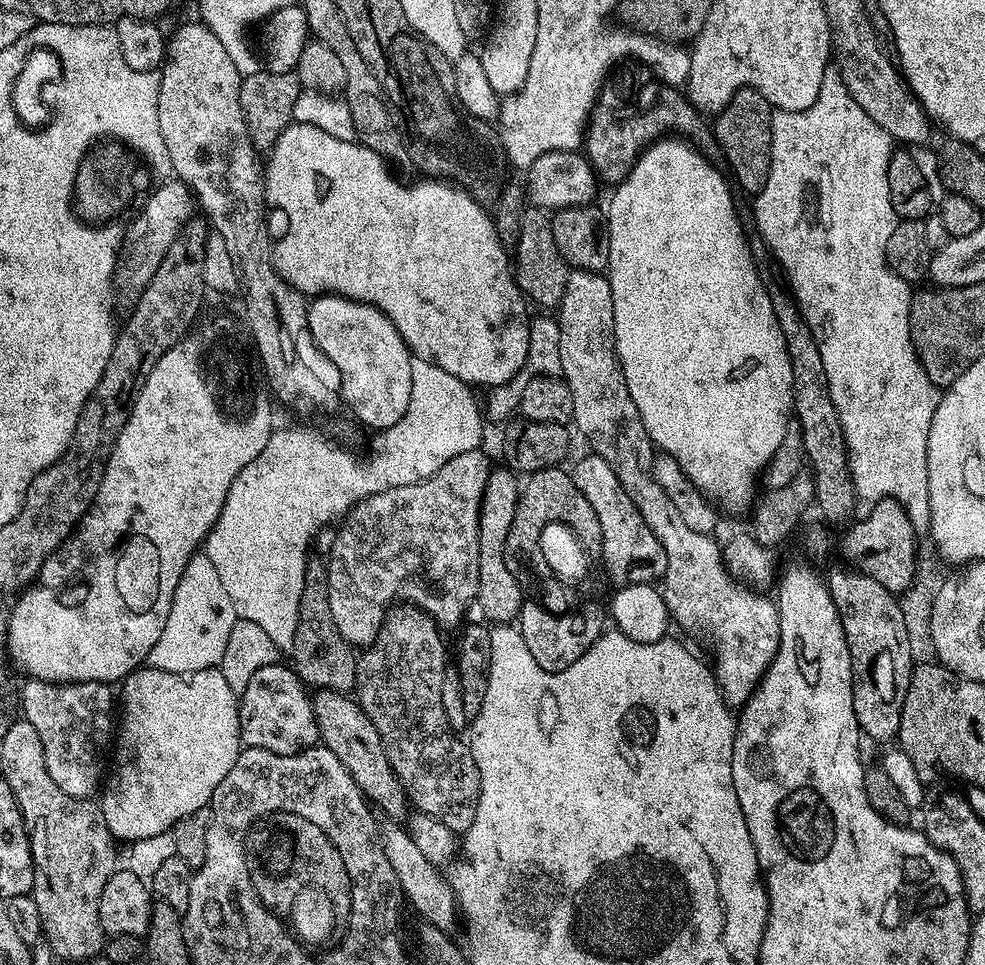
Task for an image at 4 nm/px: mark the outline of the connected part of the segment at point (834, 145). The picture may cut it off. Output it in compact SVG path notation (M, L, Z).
M828 74L822 96L812 110L802 112L802 114L780 114L774 124L774 134L776 134L774 157L771 158L770 175L763 190L755 195L754 218L767 246L784 268L791 286L789 286L791 295L800 307L802 318L818 346L818 354L822 354L822 363L826 365L828 393L838 410L838 418L842 422L844 431L844 441L848 447L848 469L852 471L852 485L856 491L857 501L861 505L874 506L880 500L896 500L908 512L912 527L917 533L927 533L930 522L930 490L926 470L926 442L930 434L930 422L934 418L934 410L938 410L942 392L937 385L932 383L926 370L920 365L920 357L916 354L914 325L910 322L913 285L903 280L887 265L890 237L900 221L890 200L889 192L889 160L894 151L894 141L888 131L878 126L876 122L870 122L862 114L862 110L858 110L858 106L848 98L836 74Z

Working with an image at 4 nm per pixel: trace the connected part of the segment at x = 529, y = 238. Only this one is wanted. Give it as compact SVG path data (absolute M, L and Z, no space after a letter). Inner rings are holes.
M525 207L518 230L518 246L514 249L514 275L520 291L533 305L541 304L544 307L541 309L559 309L562 294L566 294L569 271L568 263L562 258L562 254L558 254L558 246L554 242L552 216L545 209Z

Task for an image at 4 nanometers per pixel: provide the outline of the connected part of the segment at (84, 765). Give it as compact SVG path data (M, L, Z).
M30 678L26 682L18 702L25 710L25 719L38 731L50 778L71 797L93 797L104 776L104 748L109 747L114 732L113 689L104 681L52 684Z

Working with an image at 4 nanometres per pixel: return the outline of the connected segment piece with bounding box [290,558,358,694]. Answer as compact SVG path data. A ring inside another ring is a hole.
M309 559L306 582L302 586L302 602L298 606L298 630L294 630L291 663L309 689L348 694L356 686L357 659L352 645L346 643L342 634L338 634L338 626L334 626L334 614L330 614L325 561Z

